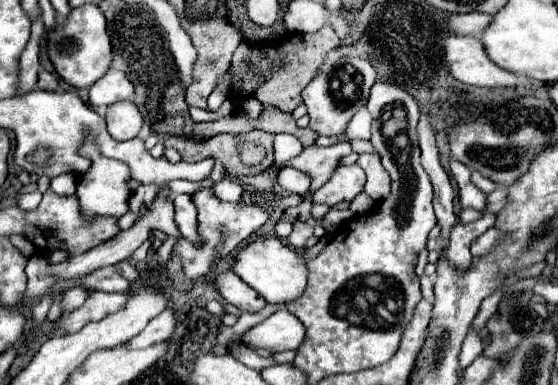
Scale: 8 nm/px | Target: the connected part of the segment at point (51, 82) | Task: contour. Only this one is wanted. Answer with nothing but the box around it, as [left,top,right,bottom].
[36,71,58,91]

